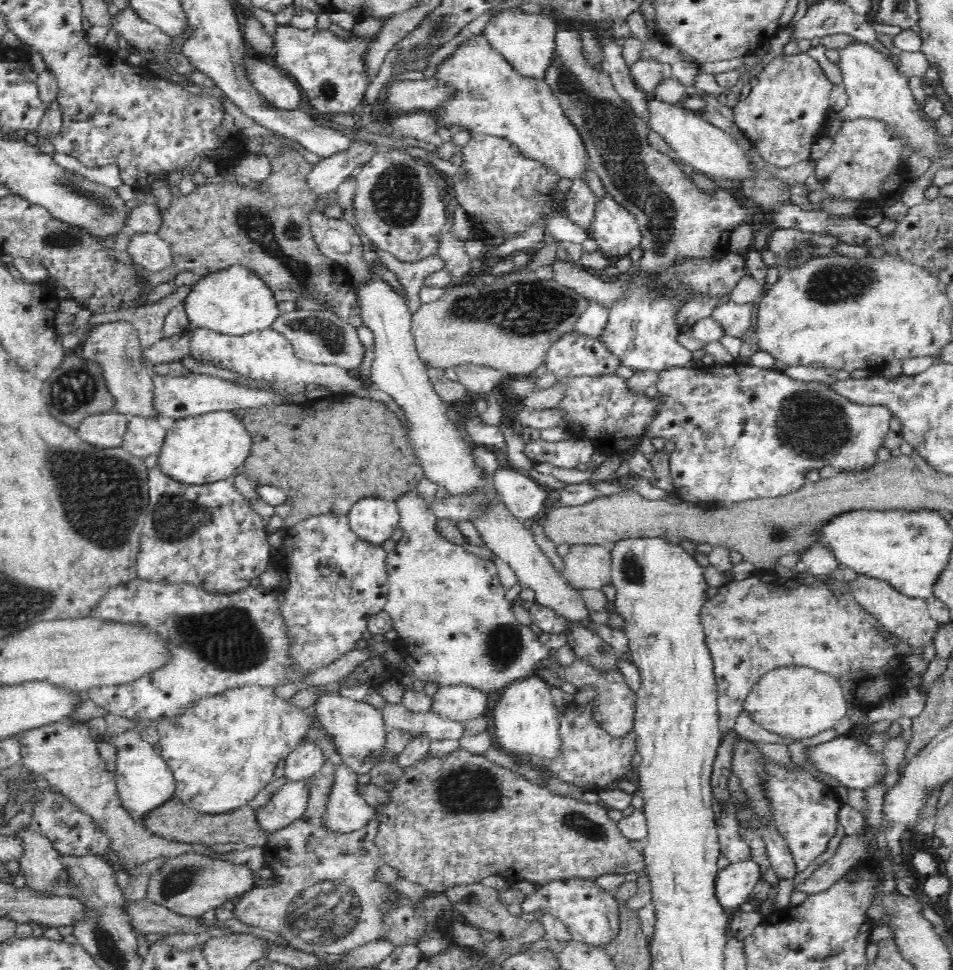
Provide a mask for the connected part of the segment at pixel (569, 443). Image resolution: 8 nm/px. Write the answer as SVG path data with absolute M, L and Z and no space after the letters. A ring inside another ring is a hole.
M543 439L526 442L525 456L535 464L550 464L552 467L576 469L587 464L595 451L590 441L580 439L548 442Z

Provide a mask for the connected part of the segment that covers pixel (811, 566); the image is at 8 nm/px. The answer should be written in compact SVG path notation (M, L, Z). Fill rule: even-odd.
M816 542L804 551L794 570L797 574L808 573L815 577L821 574L831 575L838 564L831 548L827 544Z

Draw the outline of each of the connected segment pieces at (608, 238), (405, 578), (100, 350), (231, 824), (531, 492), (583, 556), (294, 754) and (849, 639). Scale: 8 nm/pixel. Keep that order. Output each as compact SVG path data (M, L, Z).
M607 194L597 202L593 238L606 257L623 257L641 243L642 233L637 218Z
M417 490L406 493L404 497L396 500L398 510L400 510L400 526L403 537L397 542L395 550L387 554L387 571L389 574L389 593L384 607L392 619L392 635L391 645L392 648L401 653L403 662L407 664L410 669L410 675L413 677L414 683L426 686L428 683L434 683L436 688L442 686L452 686L455 683L464 682L470 686L479 687L484 690L486 694L496 692L500 688L506 688L510 683L526 679L527 677L535 675L534 668L538 662L542 662L544 658L548 658L550 654L550 643L542 644L538 640L538 635L532 632L530 627L526 627L516 620L514 611L511 609L513 603L508 601L505 597L506 589L500 583L498 573L496 573L496 565L492 560L484 560L479 558L450 541L446 541L440 534L437 534L436 524L437 521L434 516L431 516L430 509L427 508L426 499L421 497Z
M118 320L96 325L82 343L82 356L102 366L108 389L116 400L116 413L145 418L161 415L154 407L154 383L140 359L143 347L137 328L131 322Z
M176 796L148 813L143 825L150 834L160 835L162 838L171 841L203 845L235 842L242 844L242 847L261 847L268 842L268 837L271 835L270 832L262 830L257 819L257 809L249 804L222 814L212 815L199 813L194 809L188 808Z
M513 467L499 468L492 484L508 511L521 523L538 519L544 515L545 510L550 509L548 504L544 504L545 499L548 502L547 488L532 476Z
M582 543L574 545L563 558L562 577L576 590L596 588L607 596L606 610L615 611L617 588L611 580L611 551L609 544Z
M303 740L285 758L285 777L288 781L302 780L316 774L325 765L326 758L320 742Z
M764 571L764 576L748 576L742 580L734 579L728 584L723 584L719 587L718 593L711 599L706 600L702 604L702 610L699 611L698 618L702 623L702 632L704 633L704 642L708 645L710 656L712 657L712 664L714 666L715 681L717 682L717 705L720 715L720 744L722 744L722 738L726 736L728 730L734 728L736 718L738 714L742 712L746 697L752 690L752 687L768 672L772 670L790 667L790 666L806 666L810 669L818 670L819 672L830 674L841 684L846 702L862 707L862 710L867 712L867 716L872 715L872 710L882 710L882 706L886 706L887 702L894 702L894 698L898 698L898 694L904 694L907 691L905 687L905 678L910 677L908 674L908 668L906 665L906 656L908 650L902 646L889 632L885 629L885 626L868 610L862 608L857 598L854 598L851 591L851 582L842 582L841 579L834 578L828 582L816 581L816 584L798 584L796 580L788 580L784 584L784 577L777 575L773 571Z

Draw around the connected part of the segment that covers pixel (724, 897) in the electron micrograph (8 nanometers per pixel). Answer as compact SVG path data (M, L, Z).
M751 859L744 862L730 863L720 870L716 882L718 901L722 907L732 913L748 903L758 882L762 880L760 866Z

